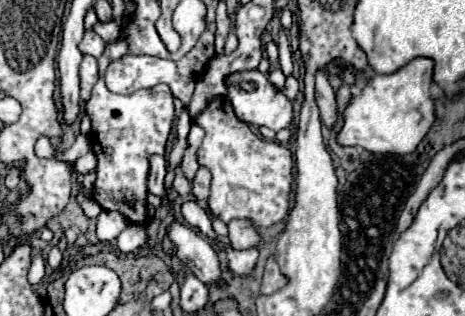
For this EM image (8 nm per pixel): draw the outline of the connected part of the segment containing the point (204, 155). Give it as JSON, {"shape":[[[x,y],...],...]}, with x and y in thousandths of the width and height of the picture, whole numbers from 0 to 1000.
{"shape":[[[460,313],[422,383],[443,415],[443,434],[426,472],[426,516],[456,541],[456,592],[447,623],[456,680],[477,693],[482,706],[490,706],[495,693],[538,693],[546,718],[581,718],[606,699],[624,661],[619,623],[628,604],[628,522],[632,522],[628,484],[594,446],[572,446],[551,434],[538,415],[538,402],[503,364],[486,313]]]}

